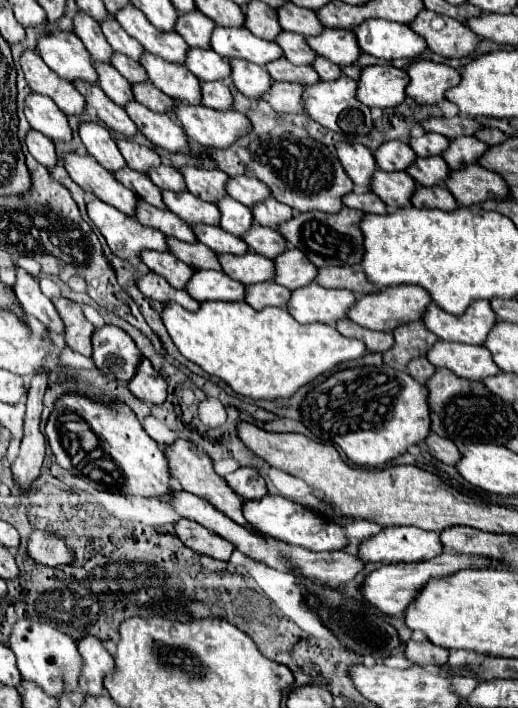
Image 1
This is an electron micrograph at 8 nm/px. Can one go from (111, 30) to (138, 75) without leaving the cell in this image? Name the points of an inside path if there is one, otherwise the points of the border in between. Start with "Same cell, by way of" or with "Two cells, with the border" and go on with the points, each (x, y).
Two cells, with the border (114, 51), (120, 54), (124, 54), (124, 56), (127, 56), (129, 59), (140, 61)

